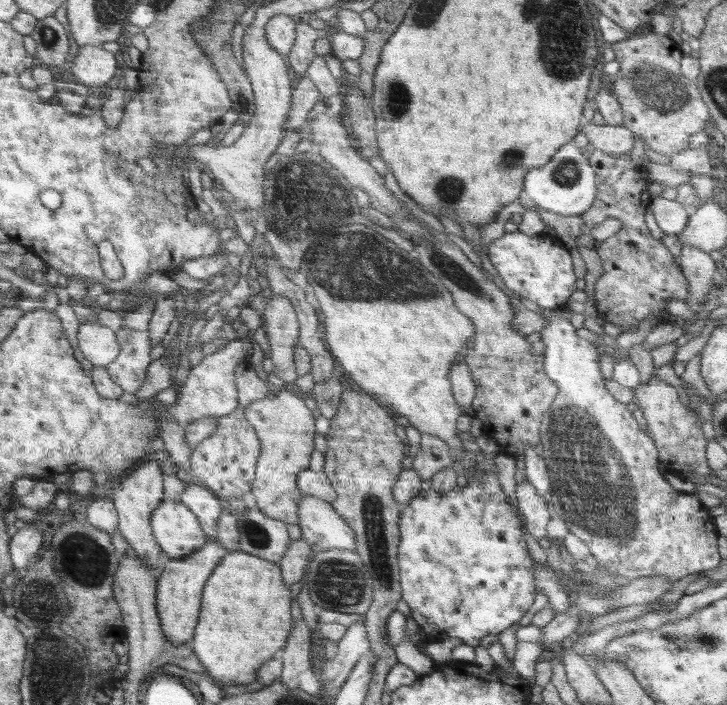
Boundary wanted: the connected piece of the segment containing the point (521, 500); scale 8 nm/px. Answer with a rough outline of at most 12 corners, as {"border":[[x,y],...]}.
{"border":[[528,480],[514,492],[525,529],[537,541],[548,536],[547,498]]}

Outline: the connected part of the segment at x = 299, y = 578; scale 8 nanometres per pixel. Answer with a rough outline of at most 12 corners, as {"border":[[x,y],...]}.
{"border":[[294,540],[278,562],[286,586],[305,582],[311,546]]}

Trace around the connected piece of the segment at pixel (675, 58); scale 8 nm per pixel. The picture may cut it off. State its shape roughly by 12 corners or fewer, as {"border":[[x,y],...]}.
{"border":[[611,44],[623,125],[654,152],[688,150],[710,118],[681,46]]}

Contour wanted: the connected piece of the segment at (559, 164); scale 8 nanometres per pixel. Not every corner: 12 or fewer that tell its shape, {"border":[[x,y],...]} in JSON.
{"border":[[566,143],[525,177],[528,200],[564,216],[597,202],[586,148]]}

